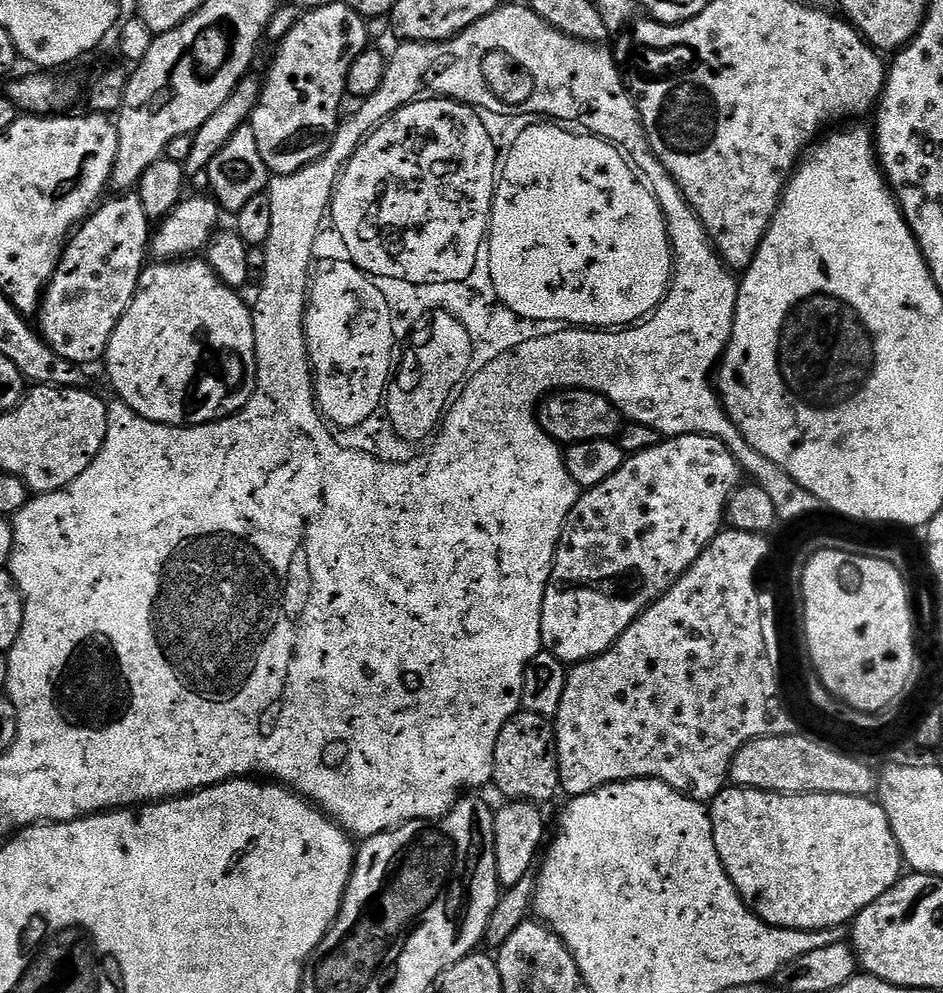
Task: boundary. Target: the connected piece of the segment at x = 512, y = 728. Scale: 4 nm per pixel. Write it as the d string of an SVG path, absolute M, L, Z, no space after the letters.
M519 711L502 726L498 742L494 746L494 768L492 784L509 801L527 800L537 806L543 800L558 796L560 770L557 768L556 729L553 721L546 716Z

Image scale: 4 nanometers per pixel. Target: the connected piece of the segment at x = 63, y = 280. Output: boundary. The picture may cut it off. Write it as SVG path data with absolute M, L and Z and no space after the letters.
M116 194L113 197L113 200L105 199L88 219L71 233L70 239L63 245L60 261L44 289L38 309L38 331L44 341L59 356L81 366L89 366L88 364L95 360L96 363L103 361L110 338L122 314L126 314L136 293L140 274L146 267L144 252L146 256L146 249L150 244L150 221L142 210L139 195Z

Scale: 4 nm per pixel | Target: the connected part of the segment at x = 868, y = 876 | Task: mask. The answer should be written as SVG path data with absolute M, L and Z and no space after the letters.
M725 786L710 802L712 818L712 837L714 846L722 858L722 866L734 882L738 894L744 899L744 905L760 920L771 924L773 928L781 930L795 930L798 932L818 932L821 930L836 930L839 924L847 925L855 920L857 914L870 902L882 898L899 880L906 865L900 855L900 847L894 838L894 830L890 826L884 807L875 799L866 796L847 796L846 794L826 794L825 792L806 792L803 794L785 794L782 792L763 792L753 788L738 788Z

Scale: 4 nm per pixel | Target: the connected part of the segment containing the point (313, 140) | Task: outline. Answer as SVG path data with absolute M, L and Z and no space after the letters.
M329 2L321 8L305 11L303 15L285 34L268 68L268 77L263 77L260 97L250 121L254 142L258 142L258 154L262 154L262 162L266 162L272 176L294 174L326 154L342 119L340 107L346 101L350 66L354 66L354 58L358 58L358 54L362 54L370 44L368 20L359 16L346 2Z

